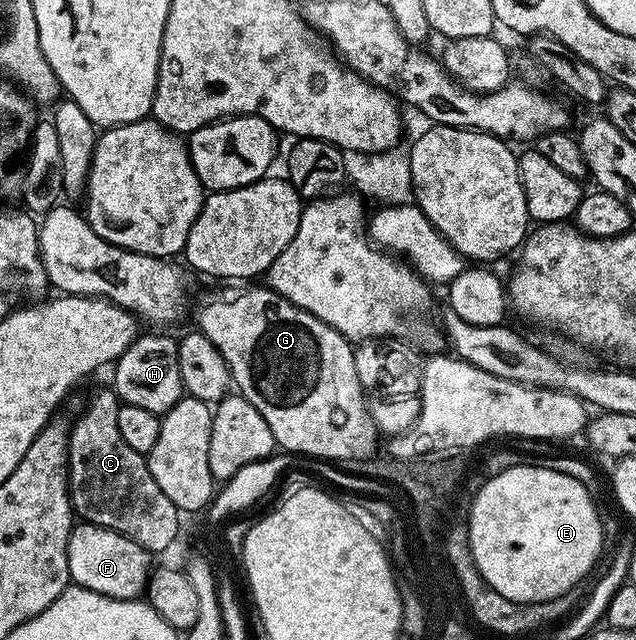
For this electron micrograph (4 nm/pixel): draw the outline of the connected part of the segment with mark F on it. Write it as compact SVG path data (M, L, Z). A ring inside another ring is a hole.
M82 521L71 528L67 556L71 583L93 589L93 593L101 593L105 597L140 598L146 592L147 580L153 570L152 556L144 547L115 531Z

